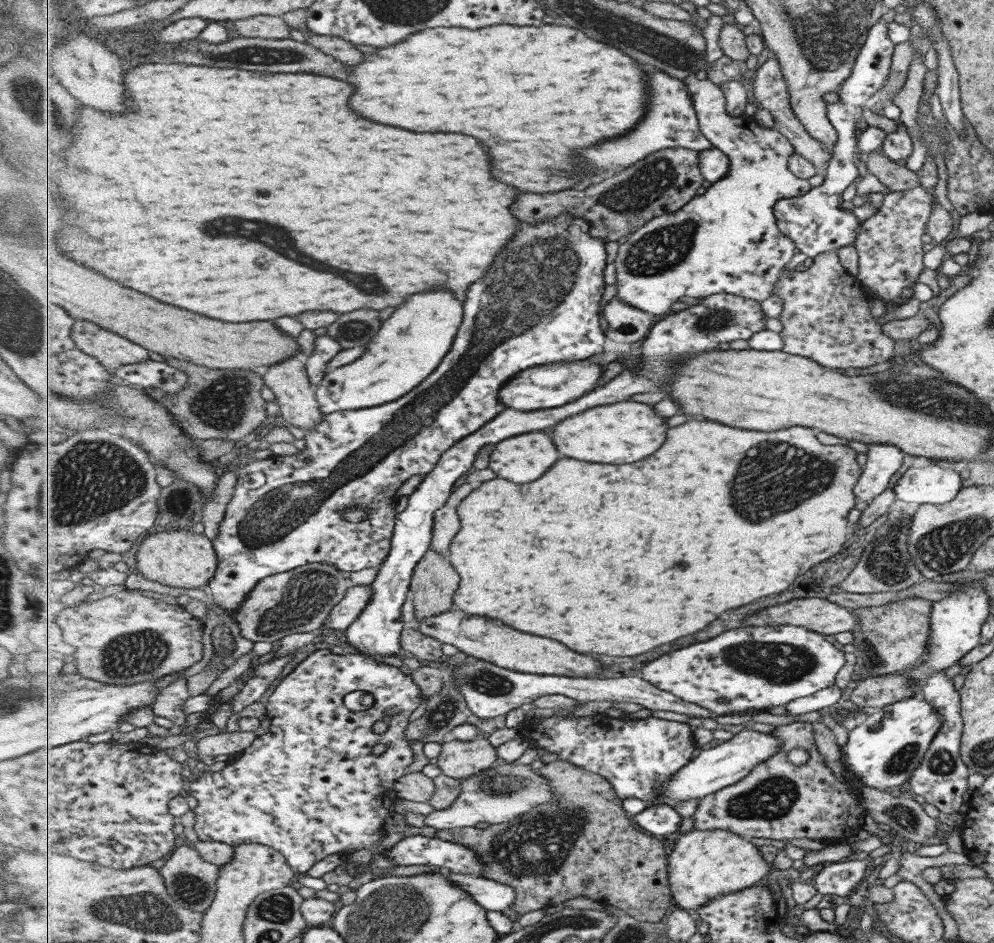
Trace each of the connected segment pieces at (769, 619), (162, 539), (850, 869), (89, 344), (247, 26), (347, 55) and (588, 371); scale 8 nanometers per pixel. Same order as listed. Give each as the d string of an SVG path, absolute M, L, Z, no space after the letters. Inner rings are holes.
M798 598L787 604L780 604L761 610L749 618L745 618L749 626L801 626L832 635L838 632L851 632L856 626L854 615L837 604L822 598Z
M191 530L179 532L161 531L144 537L136 553L137 569L144 578L177 588L200 588L206 590L216 575L220 558L214 542L203 533Z
M865 860L829 863L810 882L816 893L835 894L847 899L849 892L867 875L866 864Z
M77 319L72 336L77 347L89 356L97 357L97 360L111 371L124 364L151 360L151 354L145 347L101 328L92 321Z
M259 15L234 20L231 24L241 37L283 40L291 36L290 27L279 16Z
M304 27L302 32L306 35L305 42L318 48L321 52L337 58L337 61L345 64L361 64L363 62L365 53L357 50L355 44L344 38L317 34L307 27Z
M571 360L529 368L520 372L509 381L501 391L501 402L509 408L517 410L543 410L543 408L557 408L573 402L575 398L585 396L587 392L595 390L597 382L601 380L604 366L589 364L586 360Z

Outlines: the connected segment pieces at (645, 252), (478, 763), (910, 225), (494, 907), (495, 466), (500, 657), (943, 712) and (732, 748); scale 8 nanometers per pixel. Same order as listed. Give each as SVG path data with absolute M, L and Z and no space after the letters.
M705 76L684 80L696 107L700 129L715 147L729 155L731 168L719 182L712 183L703 196L697 196L680 211L650 220L619 246L614 262L617 266L616 297L654 315L669 314L669 308L683 296L693 302L727 292L753 300L767 300L774 292L781 272L791 262L793 248L797 250L793 240L780 231L776 204L785 198L803 196L811 187L789 166L796 150L788 136L776 126L768 128L759 124L754 116L731 116L723 90Z
M486 737L473 741L443 742L441 749L434 763L442 775L459 781L491 769L498 758L497 748L493 748Z
M920 184L909 190L890 191L884 195L873 216L858 225L854 240L858 256L856 278L875 299L897 304L901 300L901 292L905 288L911 290L916 284L918 275L924 269L921 236L930 213L930 204L935 201L933 188L926 190Z
M444 871L444 876L449 876L453 885L465 889L488 911L505 912L505 910L512 908L512 904L516 902L517 890L507 884L502 884L500 881L465 876L465 874L455 874L455 872L449 871Z
M531 432L531 434L523 434L523 436L509 438L505 442L499 442L491 454L489 468L493 472L497 472L499 478L513 480L515 484L529 484L529 482L539 480L561 458L565 458L565 456L557 450L557 446L553 444L553 440L547 434Z
M459 608L442 612L440 615L419 622L416 618L412 626L442 643L452 644L458 650L467 654L469 658L487 660L500 665L501 668L507 668L515 672L573 678L585 676L587 672L595 677L597 677L596 674L601 673L601 663L597 662L595 658L573 652L571 648L567 648L565 644L561 644L557 640L549 640L549 638L543 638L543 636L533 636L533 634L519 632L519 630L503 624L501 620L489 620L489 618L483 618L483 616L469 616L467 612Z
M944 670L932 672L919 692L922 699L927 700L928 705L932 706L937 714L940 714L940 727L933 735L933 740L924 752L917 769L911 772L911 776L906 781L909 785L909 792L922 796L923 801L934 806L939 813L958 813L963 802L963 792L969 788L966 784L969 775L967 766L961 762L958 754L962 729L960 696L958 691L953 689L952 680L945 677Z
M742 730L734 735L732 740L715 743L709 750L701 752L691 763L687 764L673 781L663 785L656 792L656 799L653 805L668 804L674 806L679 801L697 798L701 800L714 792L723 791L732 787L733 784L744 780L757 765L771 759L781 751L781 740L771 733L757 732L755 730Z

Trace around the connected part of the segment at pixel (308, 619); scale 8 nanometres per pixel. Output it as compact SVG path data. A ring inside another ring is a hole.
M311 563L263 579L257 584L255 590L249 594L247 602L234 616L240 627L240 635L253 643L261 641L271 643L275 640L281 640L289 634L297 634L297 632L319 632L328 620L331 611L348 593L351 582L347 576L348 573L338 570L331 563Z

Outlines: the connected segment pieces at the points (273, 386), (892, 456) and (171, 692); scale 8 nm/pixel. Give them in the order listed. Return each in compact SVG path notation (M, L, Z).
M301 355L291 356L279 364L269 366L262 373L266 386L276 397L284 423L297 426L309 433L323 420L325 414L320 409L320 402L308 375L307 363L303 363L304 360Z
M868 445L862 461L864 471L855 486L856 497L869 502L889 484L889 478L897 472L904 452L893 445Z
M182 685L165 688L164 693L159 694L154 704L154 713L171 720L177 726L183 726L187 722L187 712L184 711L184 704L191 697L189 688Z

